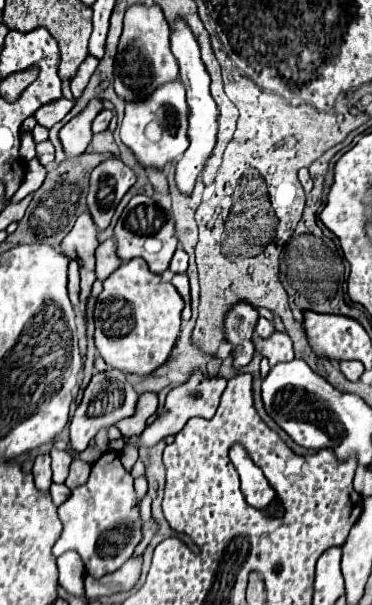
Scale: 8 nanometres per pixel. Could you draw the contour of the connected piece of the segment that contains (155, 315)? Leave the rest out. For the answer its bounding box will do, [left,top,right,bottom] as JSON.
[95,257,183,375]

